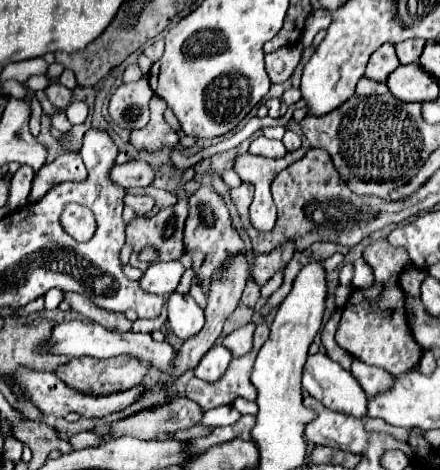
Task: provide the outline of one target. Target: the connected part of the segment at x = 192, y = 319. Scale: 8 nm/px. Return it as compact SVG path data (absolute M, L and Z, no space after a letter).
M172 292L168 296L166 306L168 306L168 326L178 338L186 340L202 330L204 310L196 304L196 300L190 294Z

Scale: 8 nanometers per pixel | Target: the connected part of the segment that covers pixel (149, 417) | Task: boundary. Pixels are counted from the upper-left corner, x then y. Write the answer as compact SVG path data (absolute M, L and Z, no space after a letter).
M172 396L170 402L140 410L124 420L116 420L110 424L110 432L104 440L114 440L118 436L136 436L142 440L154 440L164 434L176 434L178 430L186 430L190 426L200 424L204 410L188 400L186 396Z

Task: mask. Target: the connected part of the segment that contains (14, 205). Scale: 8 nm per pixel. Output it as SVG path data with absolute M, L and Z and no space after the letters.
M20 166L12 174L12 180L10 180L10 198L8 198L10 210L20 210L20 208L26 206L32 178L34 178L34 170L28 168L28 166Z

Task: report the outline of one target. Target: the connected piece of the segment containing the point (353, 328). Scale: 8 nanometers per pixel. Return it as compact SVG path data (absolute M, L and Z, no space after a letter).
M378 240L364 250L364 260L368 260L368 264L374 268L374 286L370 290L374 304L366 304L366 290L354 290L344 306L336 342L354 358L366 364L386 368L392 374L404 374L412 370L422 356L422 348L416 344L414 336L408 330L404 292L398 286L398 276L410 262L408 254L404 248L394 248L386 240Z

